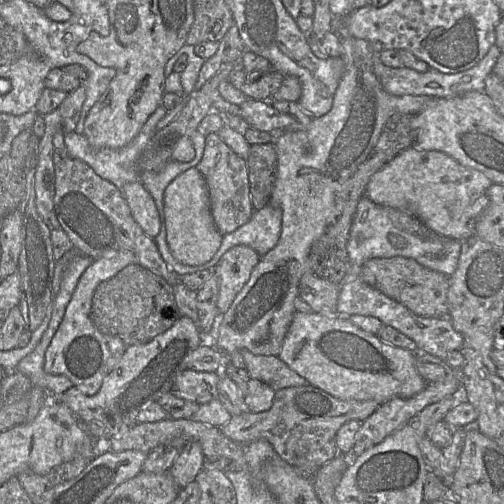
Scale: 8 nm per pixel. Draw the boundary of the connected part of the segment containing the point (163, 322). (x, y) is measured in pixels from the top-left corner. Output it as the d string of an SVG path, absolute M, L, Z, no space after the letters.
M138 263L126 266L98 285L90 312L90 318L98 330L119 337L127 346L151 341L171 328L180 317L173 286Z

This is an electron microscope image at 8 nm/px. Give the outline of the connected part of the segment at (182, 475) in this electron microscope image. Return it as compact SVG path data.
M198 441L187 443L180 451L168 473L176 485L183 489L195 480L197 474L203 469L204 454Z

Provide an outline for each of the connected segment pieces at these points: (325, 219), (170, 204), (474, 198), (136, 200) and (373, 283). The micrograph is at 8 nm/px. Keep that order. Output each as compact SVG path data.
M334 17L332 30L338 35L341 42L342 54L340 57L344 61L344 72L335 92L331 110L319 118L314 118L306 130L283 131L272 137L278 153L279 167L268 205L278 207L283 212L280 238L278 243L261 257L254 267L249 281L238 293L230 308L224 314L219 315L210 344L223 352L225 356L243 349L247 349L255 355L279 355L296 313L294 301L299 297L301 277L309 271L309 250L336 219L335 196L337 190L355 174L359 166L367 159L377 144L385 123L392 115L414 115L422 111L433 100L433 97L429 96L394 96L387 93L373 70L375 53L371 44L366 40L351 36L344 26L344 19Z
M196 168L177 176L164 192L166 237L172 255L185 265L201 265L218 251L223 235L218 231L210 209L209 191L205 178Z
M411 147L398 154L372 176L365 196L376 204L389 206L414 216L443 237L462 241L475 235L475 225L488 204L486 192L492 184L482 172L461 165L441 151L417 150Z
M135 181L125 185L124 197L135 221L149 237L155 239L160 231L161 222L152 195L142 182Z
M401 256L372 258L363 264L360 277L365 283L403 304L416 315L447 318L450 277L424 267L414 259Z

